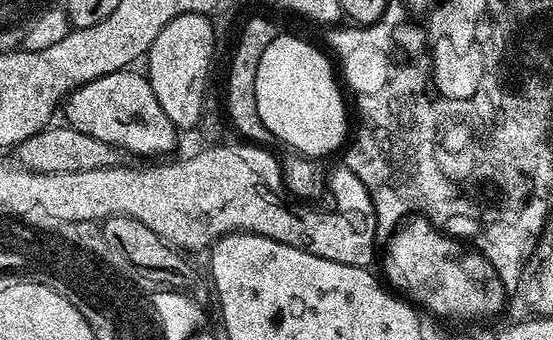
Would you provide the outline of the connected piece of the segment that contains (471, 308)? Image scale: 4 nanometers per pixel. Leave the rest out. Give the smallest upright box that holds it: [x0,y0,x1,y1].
[384,216,507,321]

